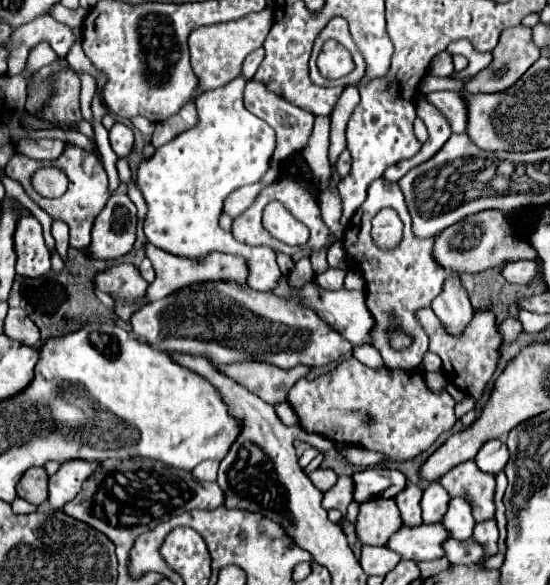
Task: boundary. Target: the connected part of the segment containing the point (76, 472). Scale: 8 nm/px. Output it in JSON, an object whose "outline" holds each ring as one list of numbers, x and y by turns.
{"outline":[[90,461,64,463,62,469,50,477,48,501,50,501,52,509,60,509,64,503,72,501,78,495,86,477,90,477,96,467,98,467,98,463,90,463]]}

